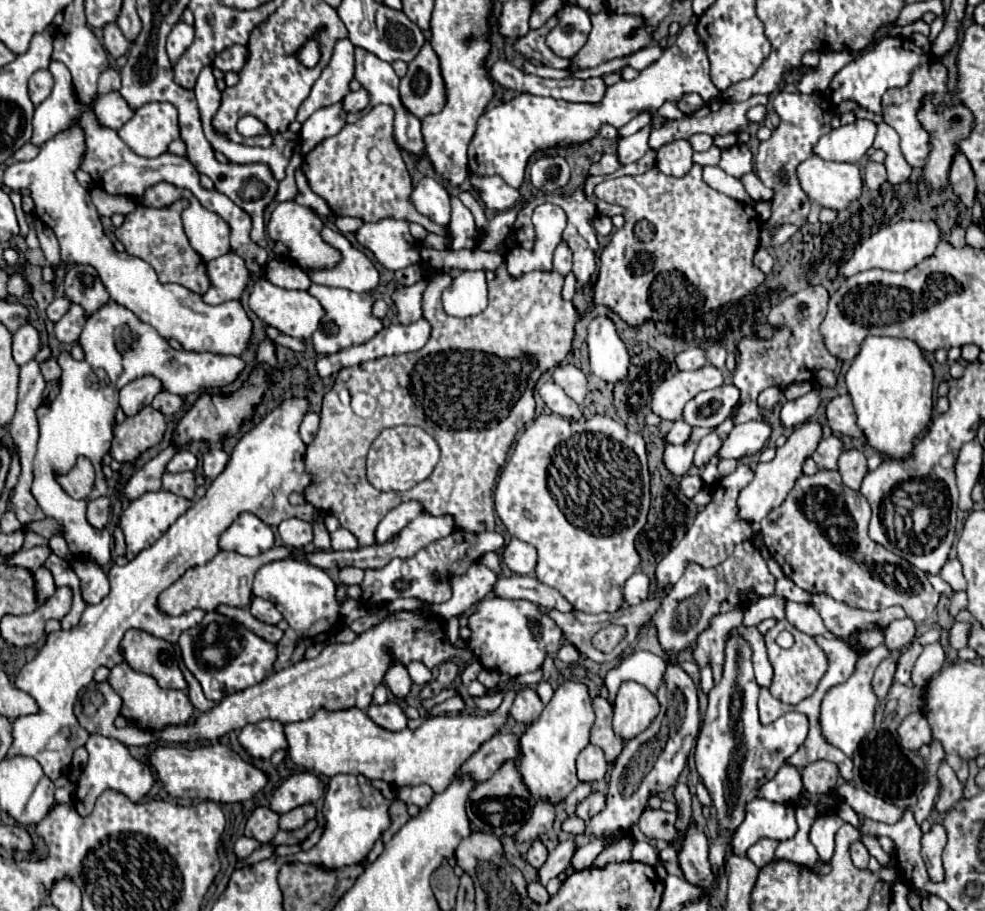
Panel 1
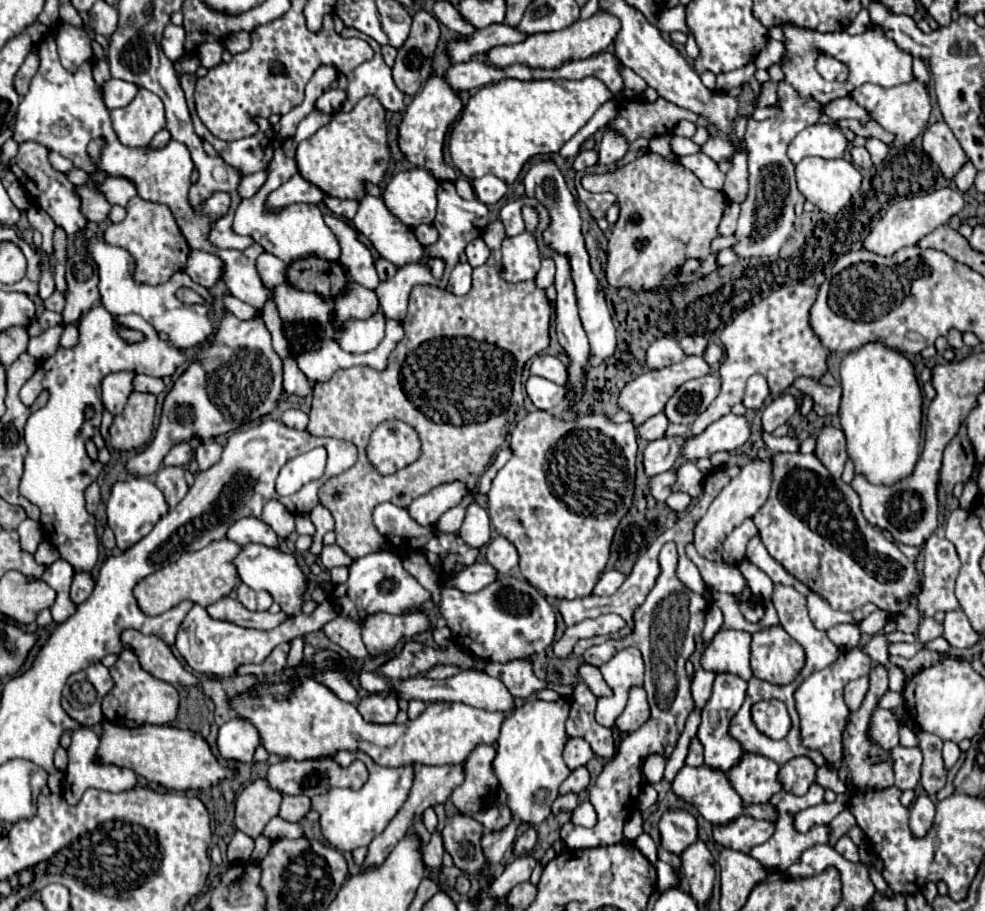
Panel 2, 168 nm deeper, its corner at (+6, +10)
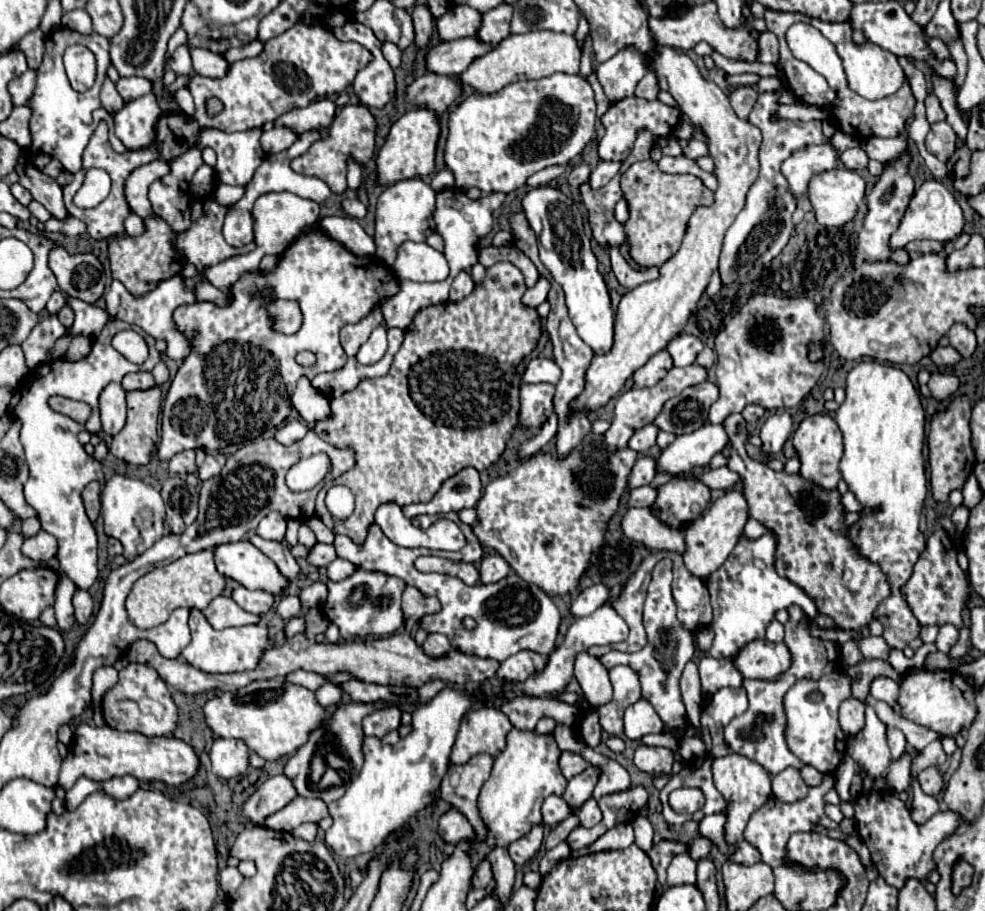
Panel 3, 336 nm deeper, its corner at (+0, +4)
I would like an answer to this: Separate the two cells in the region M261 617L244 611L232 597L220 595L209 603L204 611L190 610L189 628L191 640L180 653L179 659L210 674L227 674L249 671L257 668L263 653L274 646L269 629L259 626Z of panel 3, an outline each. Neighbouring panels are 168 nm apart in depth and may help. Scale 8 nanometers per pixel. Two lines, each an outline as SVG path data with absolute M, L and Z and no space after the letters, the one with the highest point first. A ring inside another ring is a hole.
M220 595L204 609L207 622L214 629L222 630L228 627L244 627L245 625L259 625L261 617L244 611L232 597Z
M197 608L190 610L188 622L192 639L181 651L179 659L185 660L203 673L227 674L252 670L257 668L263 653L274 646L273 639L269 637L269 629L265 626L245 625L214 629L203 612Z

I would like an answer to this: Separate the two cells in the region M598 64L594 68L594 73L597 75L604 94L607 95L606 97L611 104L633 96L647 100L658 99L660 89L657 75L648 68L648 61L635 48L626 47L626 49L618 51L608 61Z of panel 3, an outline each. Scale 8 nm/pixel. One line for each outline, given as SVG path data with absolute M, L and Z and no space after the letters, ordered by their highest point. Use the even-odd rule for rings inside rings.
M626 47L608 61L598 63L594 73L610 103L634 96L636 85L648 72L648 61L635 48Z
M648 70L646 75L636 85L634 96L647 100L658 99L658 93L660 89L657 82L657 75L653 70Z

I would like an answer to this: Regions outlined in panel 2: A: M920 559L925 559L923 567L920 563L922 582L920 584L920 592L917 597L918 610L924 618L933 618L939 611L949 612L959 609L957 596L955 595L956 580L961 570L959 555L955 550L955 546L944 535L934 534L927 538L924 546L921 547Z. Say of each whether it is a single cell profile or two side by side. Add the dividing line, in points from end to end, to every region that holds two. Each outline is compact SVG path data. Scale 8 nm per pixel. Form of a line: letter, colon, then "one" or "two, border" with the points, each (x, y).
A: one

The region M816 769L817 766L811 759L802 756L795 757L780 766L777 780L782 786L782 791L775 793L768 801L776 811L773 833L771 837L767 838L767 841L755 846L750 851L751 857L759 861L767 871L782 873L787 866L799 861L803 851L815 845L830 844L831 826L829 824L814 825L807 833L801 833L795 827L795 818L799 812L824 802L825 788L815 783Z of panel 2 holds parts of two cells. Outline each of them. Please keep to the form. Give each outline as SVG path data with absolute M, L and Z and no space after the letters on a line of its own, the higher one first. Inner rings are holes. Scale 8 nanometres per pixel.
M795 757L780 766L777 780L782 786L782 791L804 795L810 785L815 783L816 769L817 766L808 757Z
M813 783L804 795L798 796L793 795L793 793L789 793L788 791L779 791L779 793L775 793L775 795L769 798L768 802L776 811L776 820L773 823L774 830L771 837L767 838L767 841L764 841L761 845L757 845L755 848L751 849L751 857L759 861L767 871L782 873L783 870L787 869L787 866L793 865L793 863L799 861L803 851L815 845L830 844L831 826L829 826L829 824L814 825L807 833L801 833L797 831L795 827L796 815L799 814L799 812L803 812L804 809L823 803L824 793L824 787Z

